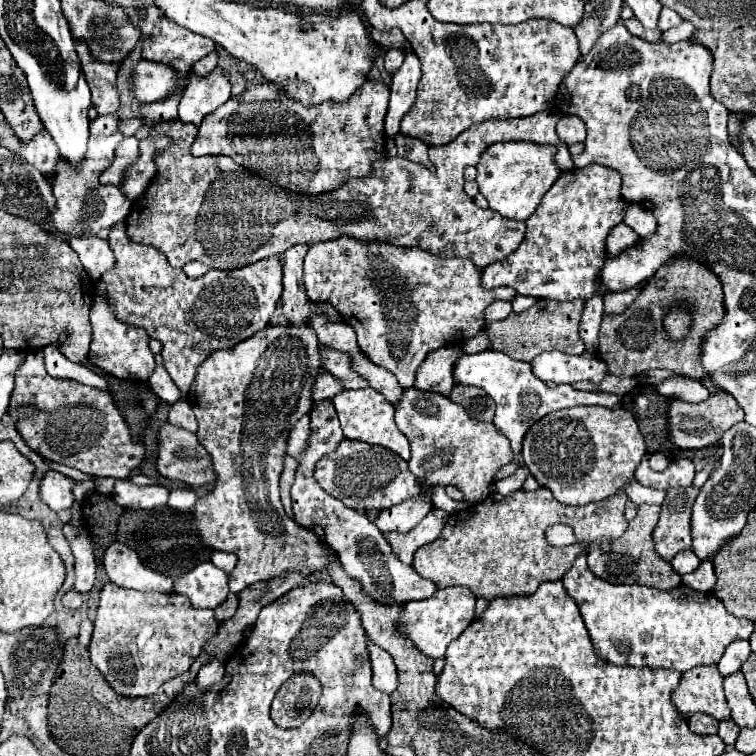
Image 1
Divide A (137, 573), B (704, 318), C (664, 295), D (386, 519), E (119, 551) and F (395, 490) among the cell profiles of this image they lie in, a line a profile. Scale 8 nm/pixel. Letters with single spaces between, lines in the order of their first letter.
A E
B C
D
F

